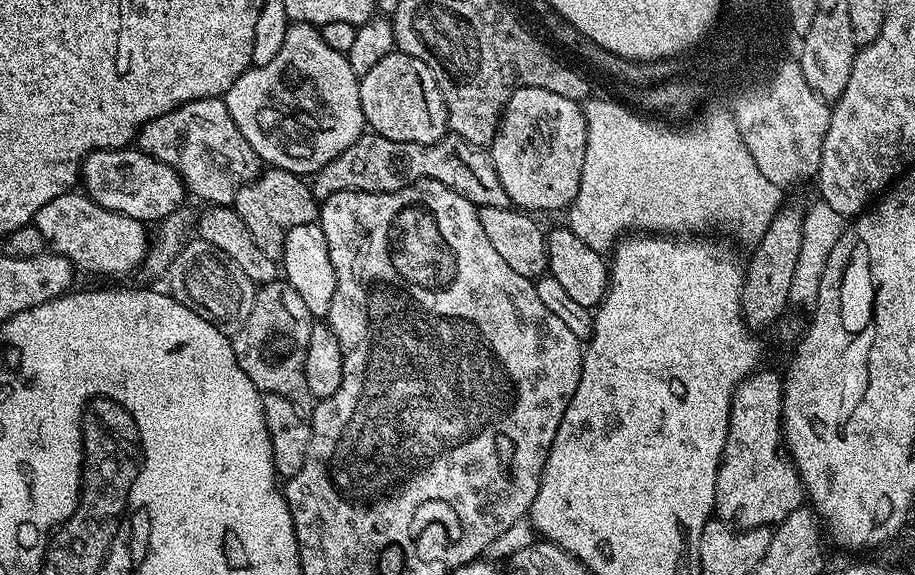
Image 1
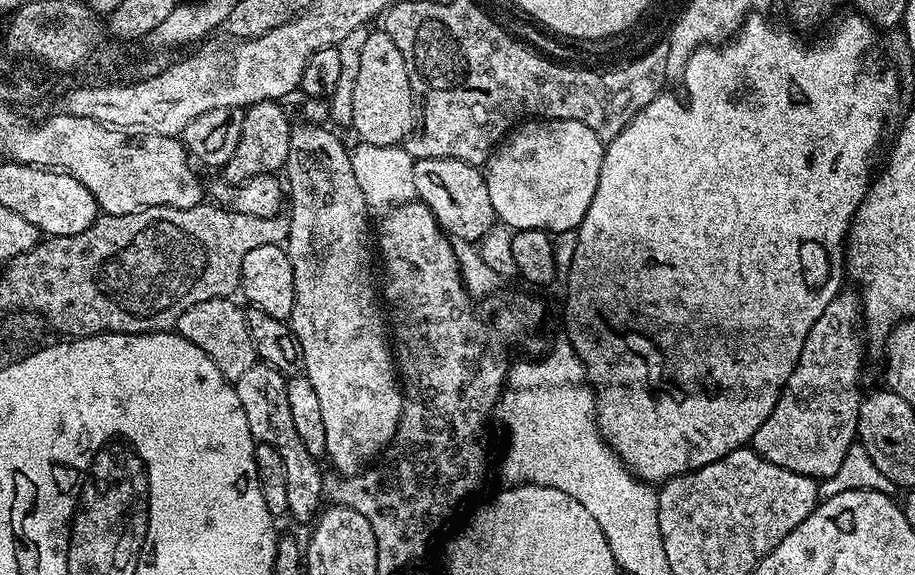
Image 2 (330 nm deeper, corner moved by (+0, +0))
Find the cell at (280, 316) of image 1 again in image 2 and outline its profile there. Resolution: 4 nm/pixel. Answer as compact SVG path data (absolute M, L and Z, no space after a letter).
M263 362L252 364L250 370L246 370L246 374L234 382L238 402L242 402L242 410L246 410L246 426L250 426L253 441L272 446L282 460L282 471L286 476L287 515L296 520L310 520L317 511L316 504L322 500L325 479L320 476L317 457L302 446L302 438L298 438L298 430L294 430L290 402L286 399L287 385L285 373Z

